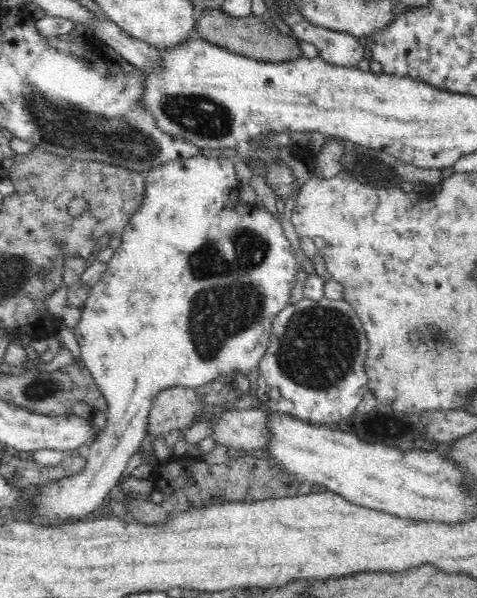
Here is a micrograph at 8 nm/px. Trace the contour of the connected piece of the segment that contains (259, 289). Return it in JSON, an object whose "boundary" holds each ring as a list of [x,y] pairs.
{"boundary":[[[198,154],[187,158],[178,158],[171,162],[153,167],[145,173],[144,199],[138,211],[132,215],[128,225],[123,229],[119,247],[115,249],[108,268],[100,281],[90,290],[89,296],[82,305],[80,321],[75,325],[74,335],[81,351],[81,360],[86,369],[95,379],[97,386],[103,393],[107,403],[107,422],[94,443],[87,448],[87,463],[85,469],[77,475],[72,475],[61,481],[46,483],[38,488],[35,497],[35,510],[29,516],[30,523],[41,527],[56,527],[64,525],[66,519],[95,519],[95,512],[101,508],[105,497],[112,496],[127,468],[132,455],[139,449],[140,443],[147,432],[149,411],[154,396],[160,391],[171,387],[202,387],[222,375],[248,375],[252,369],[259,367],[260,359],[266,355],[270,335],[272,335],[273,319],[290,303],[292,288],[296,283],[298,265],[296,253],[290,241],[284,236],[284,229],[280,220],[266,208],[260,201],[252,204],[240,202],[236,169],[233,157],[213,157]]]}

